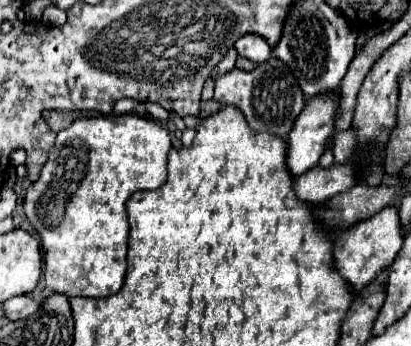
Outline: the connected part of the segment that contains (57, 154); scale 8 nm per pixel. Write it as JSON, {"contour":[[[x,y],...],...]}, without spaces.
{"contour":[[[108,115],[108,117],[90,117],[90,119],[76,119],[68,129],[60,131],[56,137],[56,145],[52,147],[46,167],[42,169],[42,175],[36,183],[32,183],[26,189],[26,199],[24,199],[24,213],[30,221],[30,225],[34,227],[34,231],[40,235],[42,241],[42,249],[44,249],[44,281],[46,285],[60,295],[66,297],[110,297],[116,295],[122,285],[124,285],[124,275],[126,275],[126,239],[128,239],[128,219],[126,219],[126,211],[124,211],[124,203],[128,201],[128,197],[136,191],[142,189],[156,189],[164,183],[166,179],[166,157],[170,151],[172,143],[170,143],[170,133],[158,125],[158,121],[154,119],[146,119],[146,117],[138,117],[138,115]]]}

